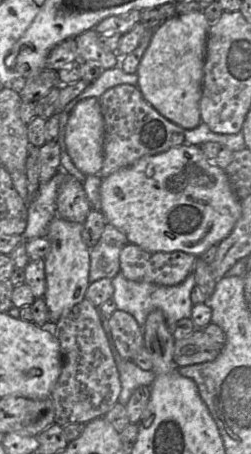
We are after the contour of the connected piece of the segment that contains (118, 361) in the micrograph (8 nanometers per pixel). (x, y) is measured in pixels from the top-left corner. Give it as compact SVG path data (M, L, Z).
M103 318L103 327L120 377L121 392L118 397L118 403L126 406L132 393L138 387L142 385L151 386L155 379L155 374L152 370L141 369L132 360L123 359L115 348L106 318Z

